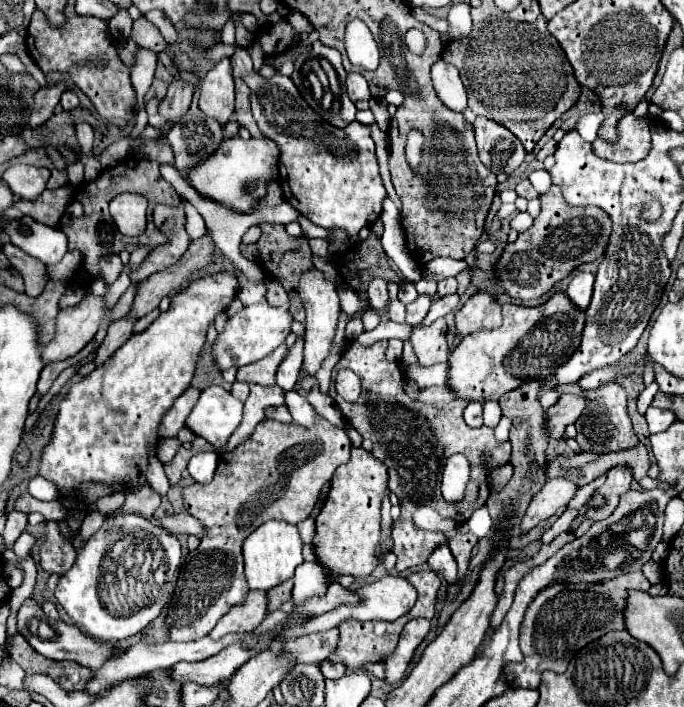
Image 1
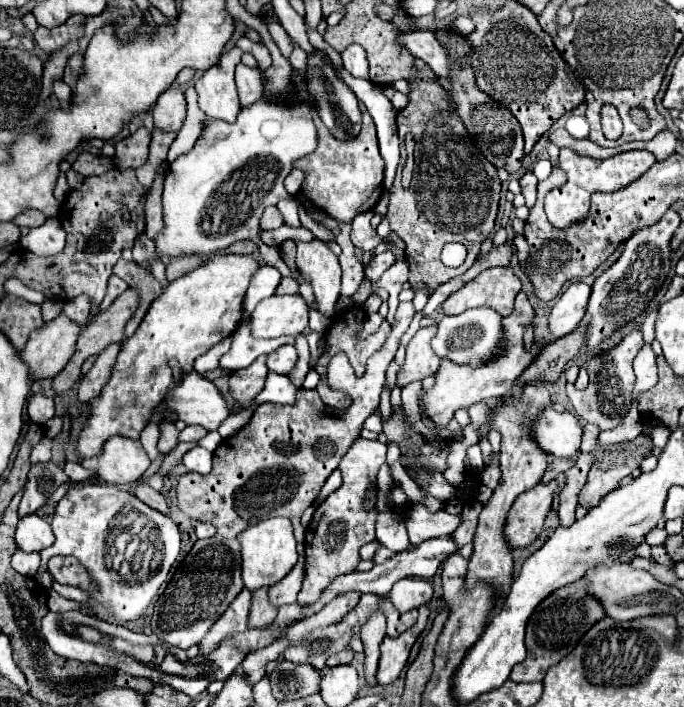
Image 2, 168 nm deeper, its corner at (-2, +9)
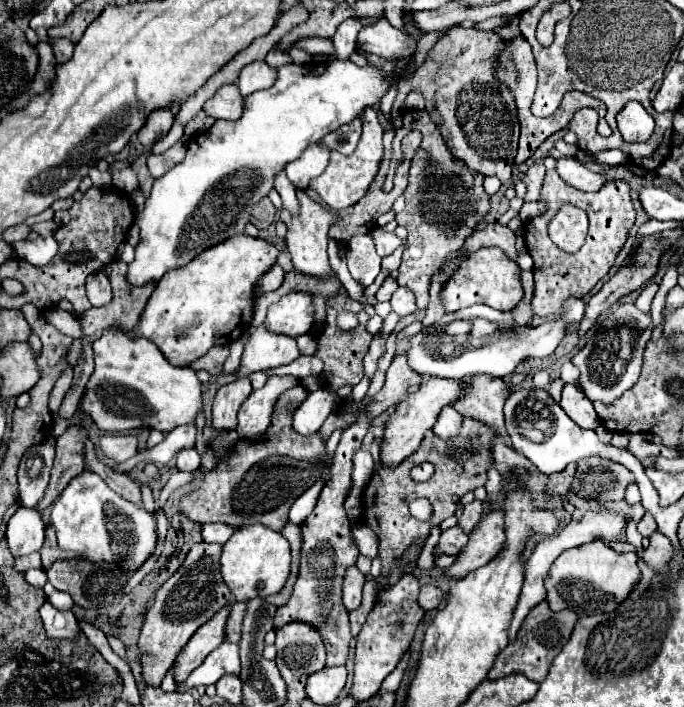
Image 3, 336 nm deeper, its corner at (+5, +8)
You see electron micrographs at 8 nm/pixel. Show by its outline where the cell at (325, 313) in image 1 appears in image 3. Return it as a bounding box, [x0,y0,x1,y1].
[280,190,336,280]

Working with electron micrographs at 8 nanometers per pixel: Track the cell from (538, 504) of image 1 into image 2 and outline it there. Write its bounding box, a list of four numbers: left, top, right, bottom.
[505,481,557,549]

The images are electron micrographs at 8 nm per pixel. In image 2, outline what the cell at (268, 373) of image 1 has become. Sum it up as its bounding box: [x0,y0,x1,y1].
[229,355,269,407]

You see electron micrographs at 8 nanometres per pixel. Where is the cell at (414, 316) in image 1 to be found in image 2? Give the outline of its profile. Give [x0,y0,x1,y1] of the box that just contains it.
[151,303,415,651]

